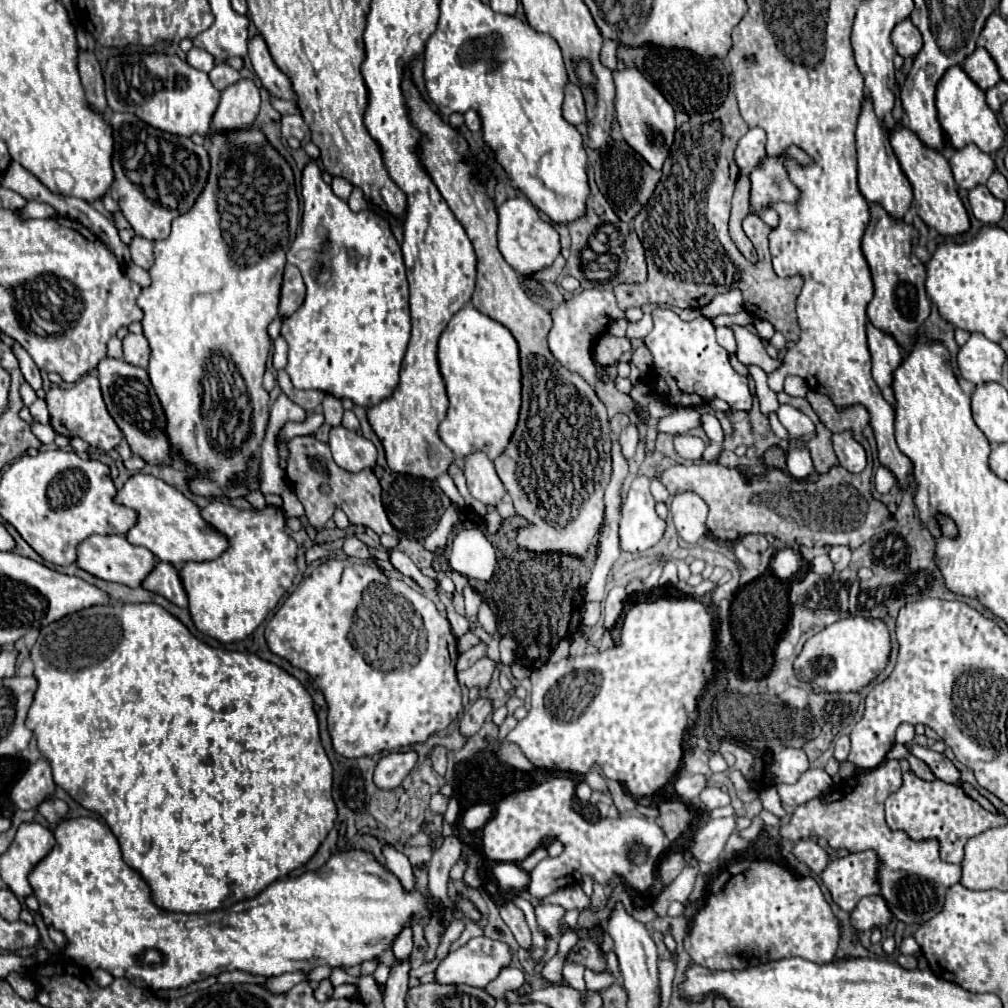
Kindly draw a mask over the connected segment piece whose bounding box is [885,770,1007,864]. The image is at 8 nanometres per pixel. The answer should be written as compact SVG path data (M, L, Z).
M911 770L903 774L901 790L885 800L885 818L893 830L905 830L913 840L935 838L939 842L939 856L943 858L943 862L953 862L953 864L961 862L963 846L969 838L989 828L1007 824L1003 814L987 812L979 802L969 798L963 792L963 788L941 780L925 782L917 778Z

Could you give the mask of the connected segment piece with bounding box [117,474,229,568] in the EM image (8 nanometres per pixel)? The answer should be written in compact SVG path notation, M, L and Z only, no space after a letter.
M149 474L131 476L119 490L117 502L127 504L139 514L139 522L129 530L127 540L131 544L149 548L159 560L169 562L177 568L181 568L181 564L185 562L215 560L229 548L229 540L203 520L201 510L195 502L191 502L177 488L169 486L167 482L155 476Z

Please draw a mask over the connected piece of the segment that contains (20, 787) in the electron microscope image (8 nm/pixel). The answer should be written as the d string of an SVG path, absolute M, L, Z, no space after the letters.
M39 758L35 764L31 764L25 770L25 774L11 788L9 798L17 808L31 810L37 808L53 792L55 792L55 782L51 776L51 766L45 758Z

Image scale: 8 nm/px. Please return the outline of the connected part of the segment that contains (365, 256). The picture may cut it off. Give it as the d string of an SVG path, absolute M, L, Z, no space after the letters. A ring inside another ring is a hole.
M309 162L307 168L303 170L303 220L301 220L301 234L295 238L293 246L287 252L287 262L297 266L301 270L303 282L307 286L307 298L301 306L301 310L297 310L297 314L293 314L293 318L287 318L281 326L281 336L287 340L289 346L289 362L285 366L285 372L291 376L293 386L301 388L301 390L323 390L335 398L349 398L353 400L357 406L369 408L375 406L383 400L387 400L397 384L399 384L399 368L401 368L401 360L405 354L405 346L409 342L409 286L405 286L405 266L403 266L403 258L401 258L401 248L391 232L391 226L387 222L387 218L383 218L381 214L373 212L373 210L361 210L361 212L351 212L347 202L337 198L331 190L329 184L323 182L321 172L317 168L315 162Z

